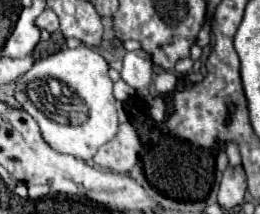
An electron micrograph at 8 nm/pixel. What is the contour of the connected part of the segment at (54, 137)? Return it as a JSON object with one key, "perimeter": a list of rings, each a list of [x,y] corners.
{"perimeter":[[[88,46],[74,50],[64,48],[38,60],[24,76],[18,78],[16,100],[40,124],[42,138],[62,154],[92,160],[100,146],[110,142],[118,132],[118,116],[112,96],[112,80],[106,60]]]}

